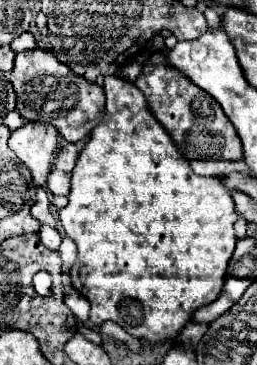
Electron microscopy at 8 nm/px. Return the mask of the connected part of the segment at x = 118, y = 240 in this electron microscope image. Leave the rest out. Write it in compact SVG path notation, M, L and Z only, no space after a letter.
M106 77L104 81L104 93L106 93L106 109L104 109L104 117L102 121L94 127L90 141L86 143L86 147L80 153L80 159L76 163L76 169L72 171L72 183L70 183L70 195L68 195L68 205L64 209L58 211L62 227L66 231L68 237L74 239L74 243L78 245L78 259L74 263L74 267L70 269L70 277L72 277L72 285L74 289L78 289L88 301L90 301L90 321L94 325L102 325L104 321L114 321L118 323L126 333L130 333L136 339L146 339L148 343L156 345L162 343L166 339L174 339L180 335L180 331L184 329L184 325L192 319L192 313L212 301L218 299L222 287L224 287L224 279L226 279L226 267L228 261L232 257L234 245L236 245L236 235L234 235L234 221L238 219L238 213L234 209L234 201L230 191L222 185L220 179L216 177L200 177L190 169L190 163L186 157L182 157L182 153L176 149L174 141L170 139L170 135L166 133L166 129L156 121L156 117L150 113L146 97L142 95L142 91L130 83L124 81L120 77Z

